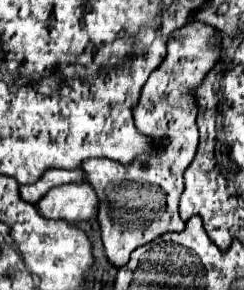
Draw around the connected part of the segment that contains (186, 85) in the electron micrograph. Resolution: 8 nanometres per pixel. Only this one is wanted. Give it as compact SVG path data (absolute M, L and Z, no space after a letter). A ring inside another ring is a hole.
M190 21L186 27L178 29L172 39L168 41L168 55L166 59L160 63L158 69L152 71L152 75L148 77L142 95L140 95L140 103L134 109L134 123L138 127L138 131L142 131L144 135L150 137L168 137L170 143L164 149L162 155L158 157L140 157L136 159L132 165L124 167L124 179L120 183L112 183L112 185L104 185L102 189L106 189L106 193L100 193L100 207L106 211L100 211L100 231L102 231L102 243L106 249L106 257L112 265L126 265L130 259L130 253L144 245L150 243L152 239L156 239L158 235L166 233L166 231L182 231L184 229L184 221L180 219L178 213L178 203L180 203L180 193L184 191L184 171L190 167L196 149L198 149L198 125L196 125L196 95L192 95L190 91L196 89L204 77L208 75L208 71L216 65L216 61L220 59L222 53L222 37L220 33L200 21Z

